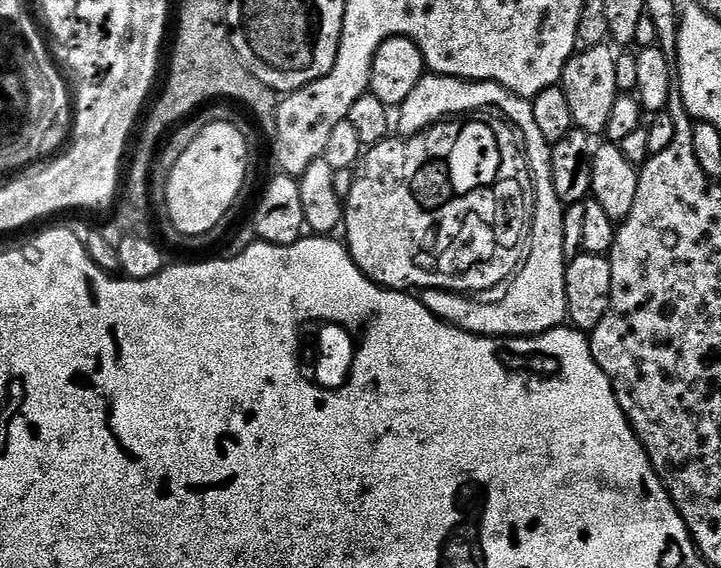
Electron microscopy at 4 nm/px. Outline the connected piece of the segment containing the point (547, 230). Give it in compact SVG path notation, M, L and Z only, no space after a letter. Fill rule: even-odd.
M426 74L410 90L409 97L398 106L394 116L394 128L401 137L412 136L416 132L439 123L445 118L460 118L465 114L480 114L483 108L499 114L515 131L522 141L522 152L526 157L526 168L532 171L532 184L536 187L534 196L534 219L526 236L526 251L518 271L507 281L501 300L489 304L479 304L479 299L469 298L459 292L447 292L445 288L426 288L418 299L430 314L434 314L447 324L454 325L476 336L537 336L552 328L561 327L568 320L566 306L566 270L564 255L564 209L558 194L554 194L554 184L550 174L552 149L534 122L532 100L514 94L494 82L485 80L463 80L453 76ZM463 112L468 112L464 113ZM528 248L528 252L527 252ZM508 288L508 289L507 289Z

